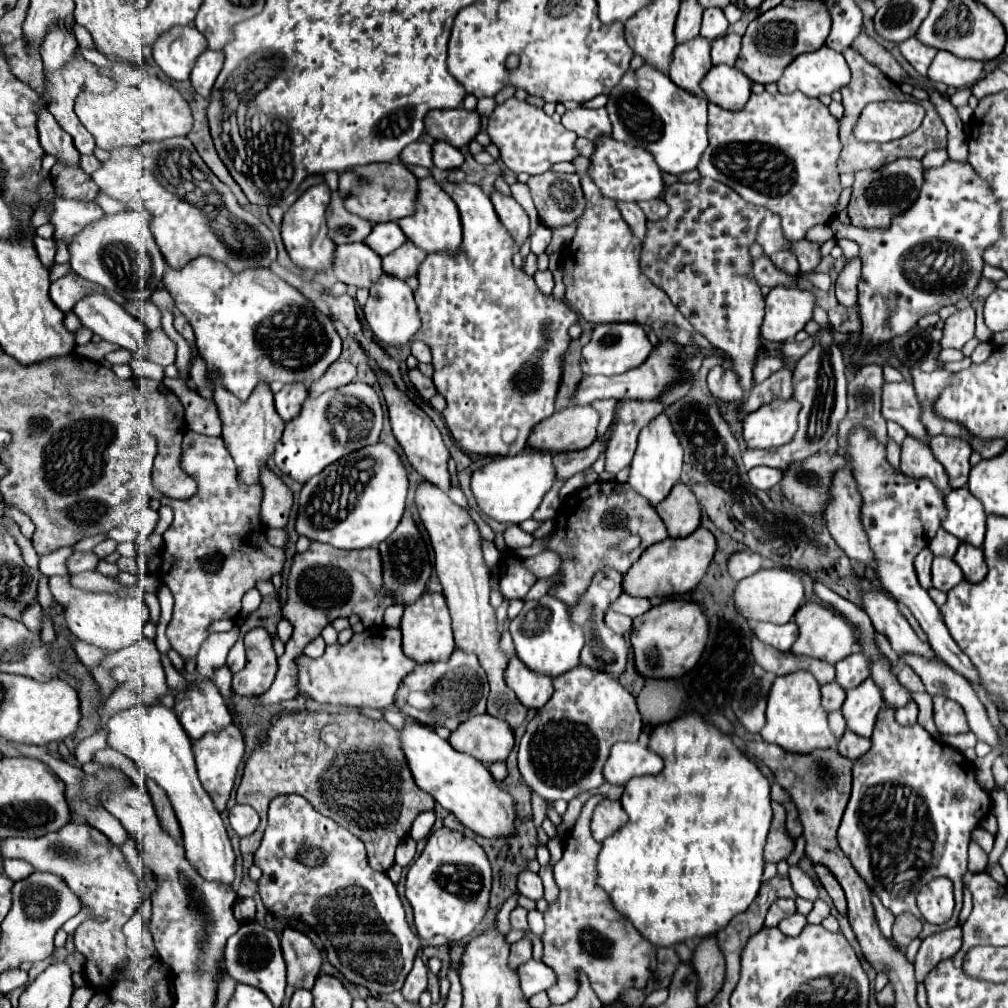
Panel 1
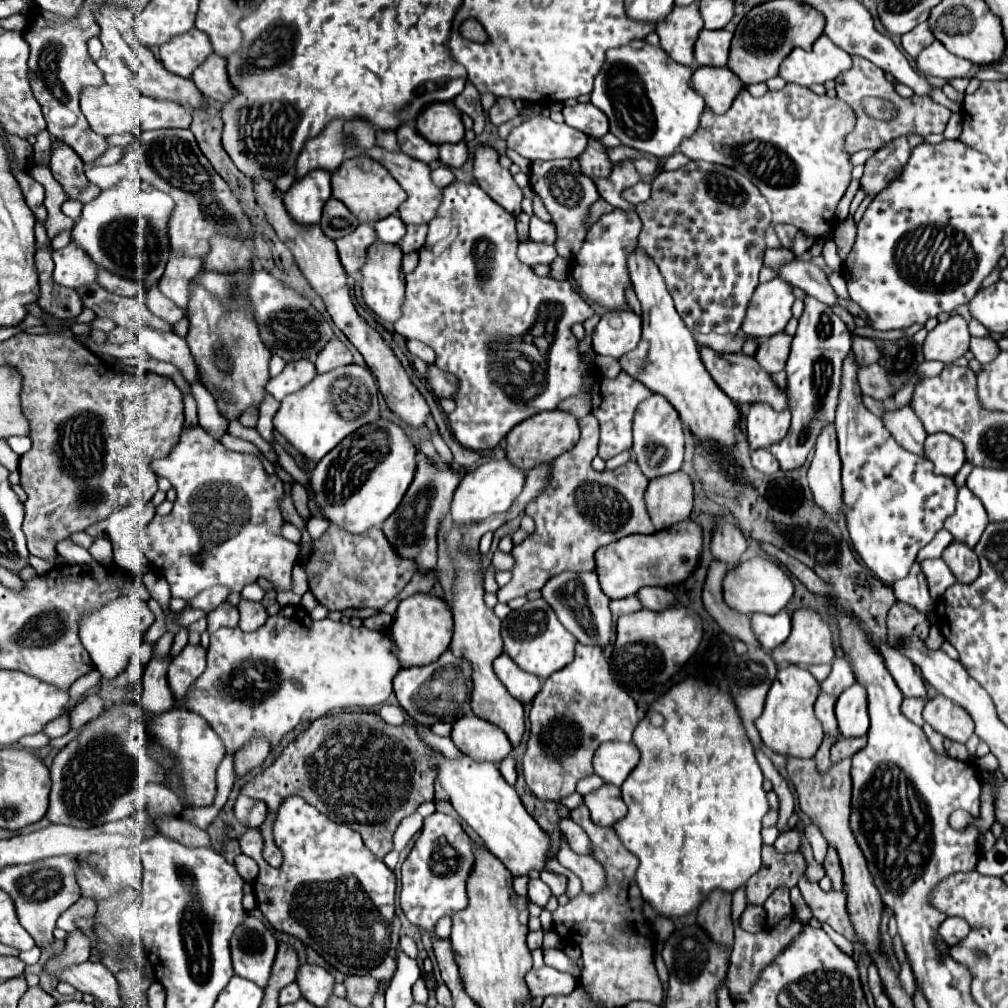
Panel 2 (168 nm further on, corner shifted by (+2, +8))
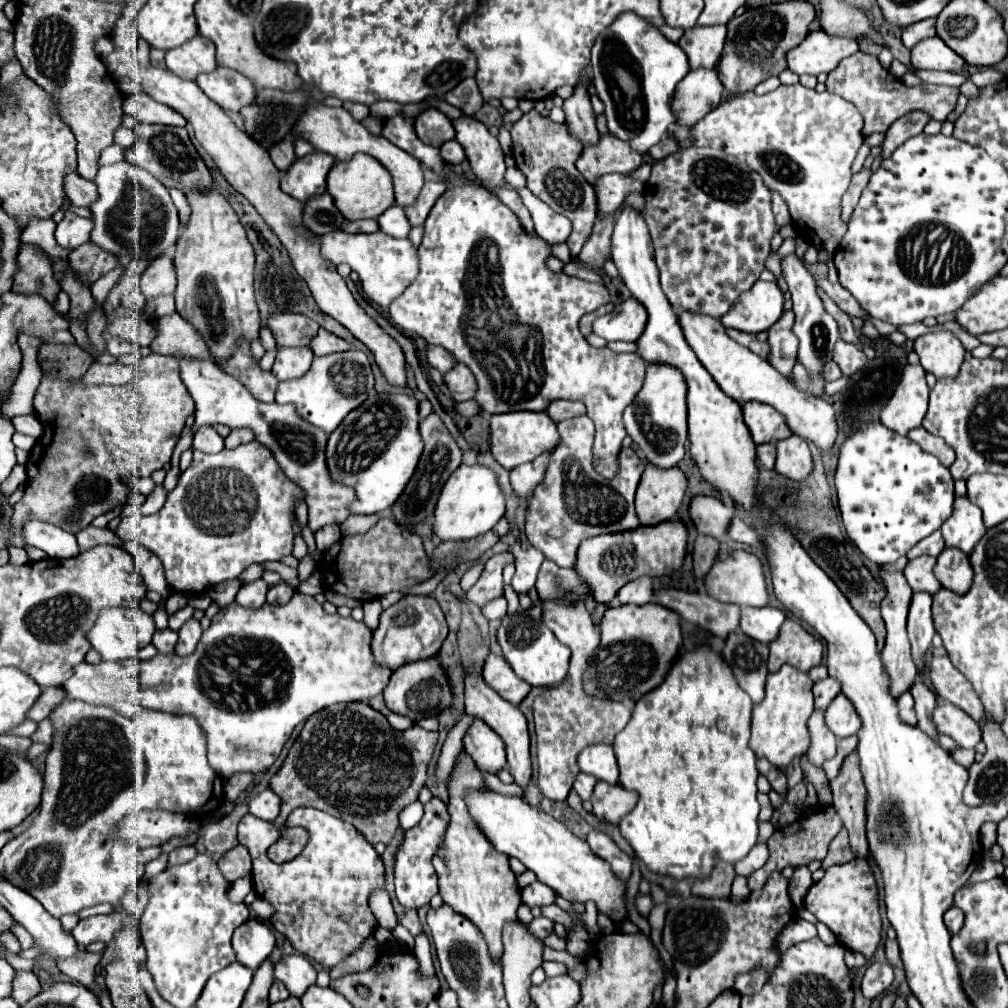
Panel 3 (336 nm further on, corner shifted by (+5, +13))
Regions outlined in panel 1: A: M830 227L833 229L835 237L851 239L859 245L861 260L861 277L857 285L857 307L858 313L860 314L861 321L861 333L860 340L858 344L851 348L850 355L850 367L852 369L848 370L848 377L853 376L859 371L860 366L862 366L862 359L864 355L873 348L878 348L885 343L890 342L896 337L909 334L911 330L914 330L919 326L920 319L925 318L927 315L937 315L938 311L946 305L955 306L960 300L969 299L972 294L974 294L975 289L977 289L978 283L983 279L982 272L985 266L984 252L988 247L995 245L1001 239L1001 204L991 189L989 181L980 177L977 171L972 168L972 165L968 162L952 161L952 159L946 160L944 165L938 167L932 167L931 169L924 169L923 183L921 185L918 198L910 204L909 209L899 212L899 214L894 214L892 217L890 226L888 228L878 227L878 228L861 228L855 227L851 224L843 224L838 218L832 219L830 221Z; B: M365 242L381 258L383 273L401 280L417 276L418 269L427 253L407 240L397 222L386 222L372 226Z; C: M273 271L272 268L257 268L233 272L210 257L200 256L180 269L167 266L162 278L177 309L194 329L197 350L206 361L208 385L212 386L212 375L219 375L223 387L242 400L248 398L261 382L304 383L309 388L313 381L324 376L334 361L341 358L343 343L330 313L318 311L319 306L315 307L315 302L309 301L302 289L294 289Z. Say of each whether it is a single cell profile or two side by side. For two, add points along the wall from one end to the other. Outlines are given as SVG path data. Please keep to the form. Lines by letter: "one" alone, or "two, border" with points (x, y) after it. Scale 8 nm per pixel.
A: one
B: two, border (407, 240), (388, 254), (380, 257)
C: one

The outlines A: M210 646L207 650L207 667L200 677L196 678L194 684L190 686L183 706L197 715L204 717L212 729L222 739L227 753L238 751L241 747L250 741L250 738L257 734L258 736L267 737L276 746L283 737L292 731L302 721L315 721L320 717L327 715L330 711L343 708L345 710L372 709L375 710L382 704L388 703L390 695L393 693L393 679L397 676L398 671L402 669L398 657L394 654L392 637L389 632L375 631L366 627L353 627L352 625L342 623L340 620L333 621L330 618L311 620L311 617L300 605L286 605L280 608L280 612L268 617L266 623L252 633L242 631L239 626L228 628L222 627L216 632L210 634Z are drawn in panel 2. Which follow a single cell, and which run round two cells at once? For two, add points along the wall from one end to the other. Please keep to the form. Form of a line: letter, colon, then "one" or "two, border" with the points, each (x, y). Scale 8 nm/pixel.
A: one

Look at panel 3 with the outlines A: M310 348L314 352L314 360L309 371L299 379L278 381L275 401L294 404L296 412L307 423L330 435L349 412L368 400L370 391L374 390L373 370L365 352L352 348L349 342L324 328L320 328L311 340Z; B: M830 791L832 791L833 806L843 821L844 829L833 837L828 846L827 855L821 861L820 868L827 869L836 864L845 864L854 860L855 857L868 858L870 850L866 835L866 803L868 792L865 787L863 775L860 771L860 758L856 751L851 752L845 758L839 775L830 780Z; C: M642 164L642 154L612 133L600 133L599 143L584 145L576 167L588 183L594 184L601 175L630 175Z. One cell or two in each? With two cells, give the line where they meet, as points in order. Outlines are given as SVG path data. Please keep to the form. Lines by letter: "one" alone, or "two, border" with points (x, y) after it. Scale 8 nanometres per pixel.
A: two, border (351, 348), (332, 353), (314, 356)
B: two, border (844, 829), (847, 832), (849, 846), (856, 856)
C: one

